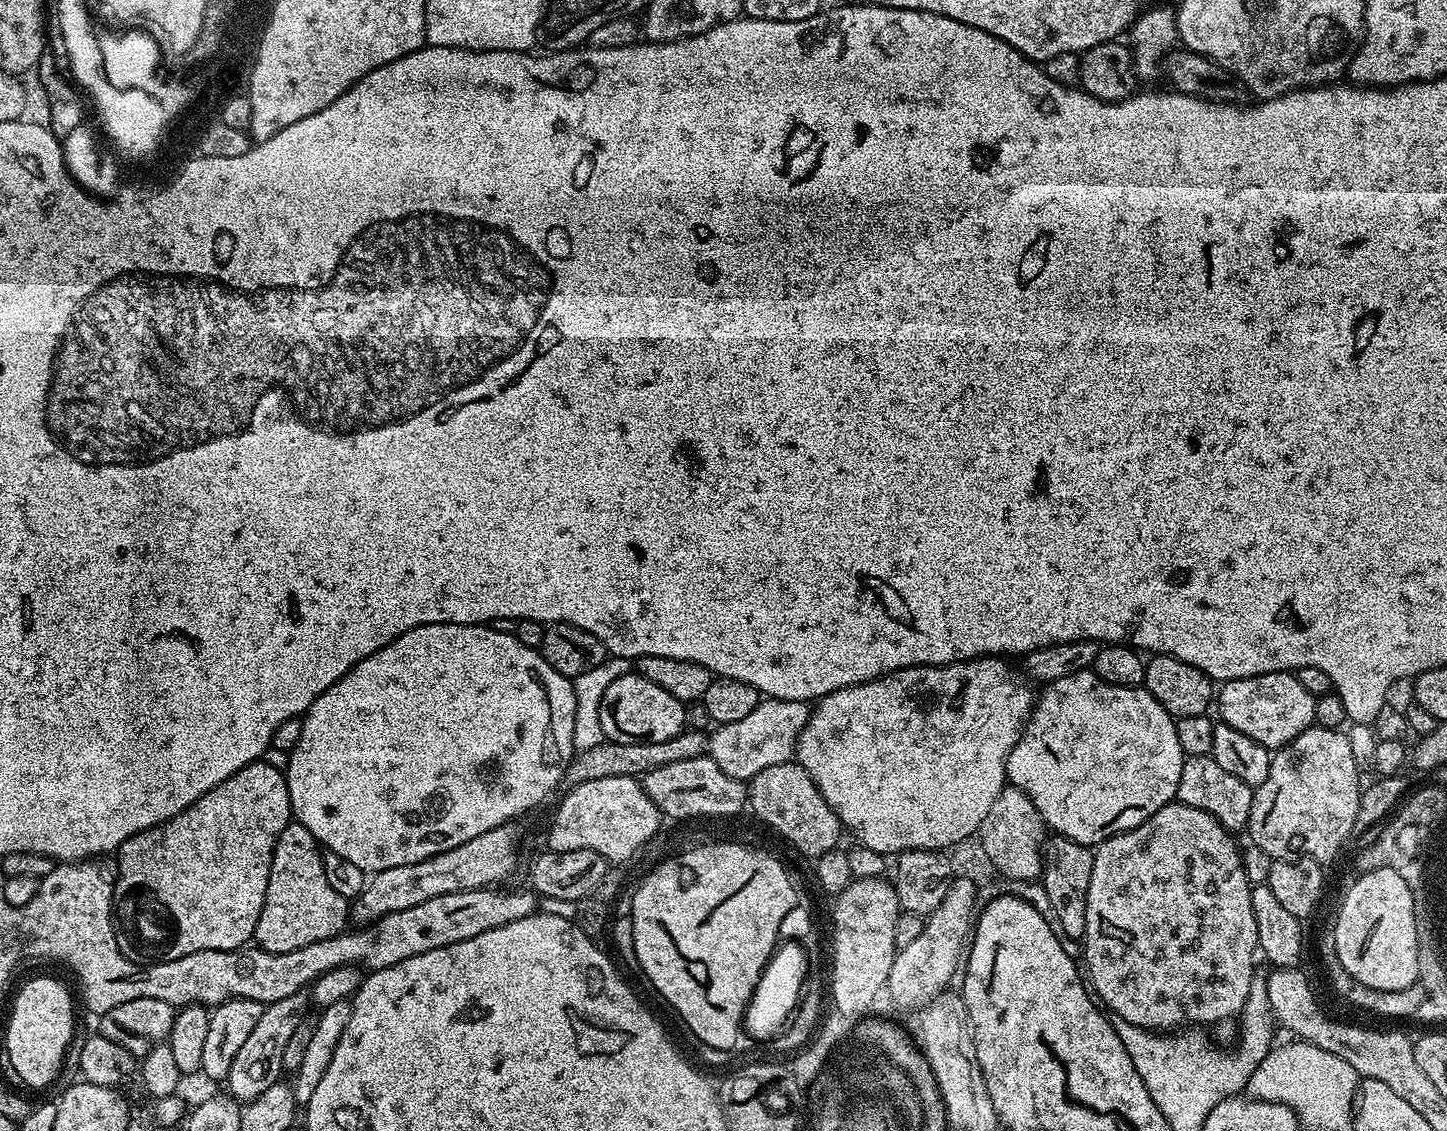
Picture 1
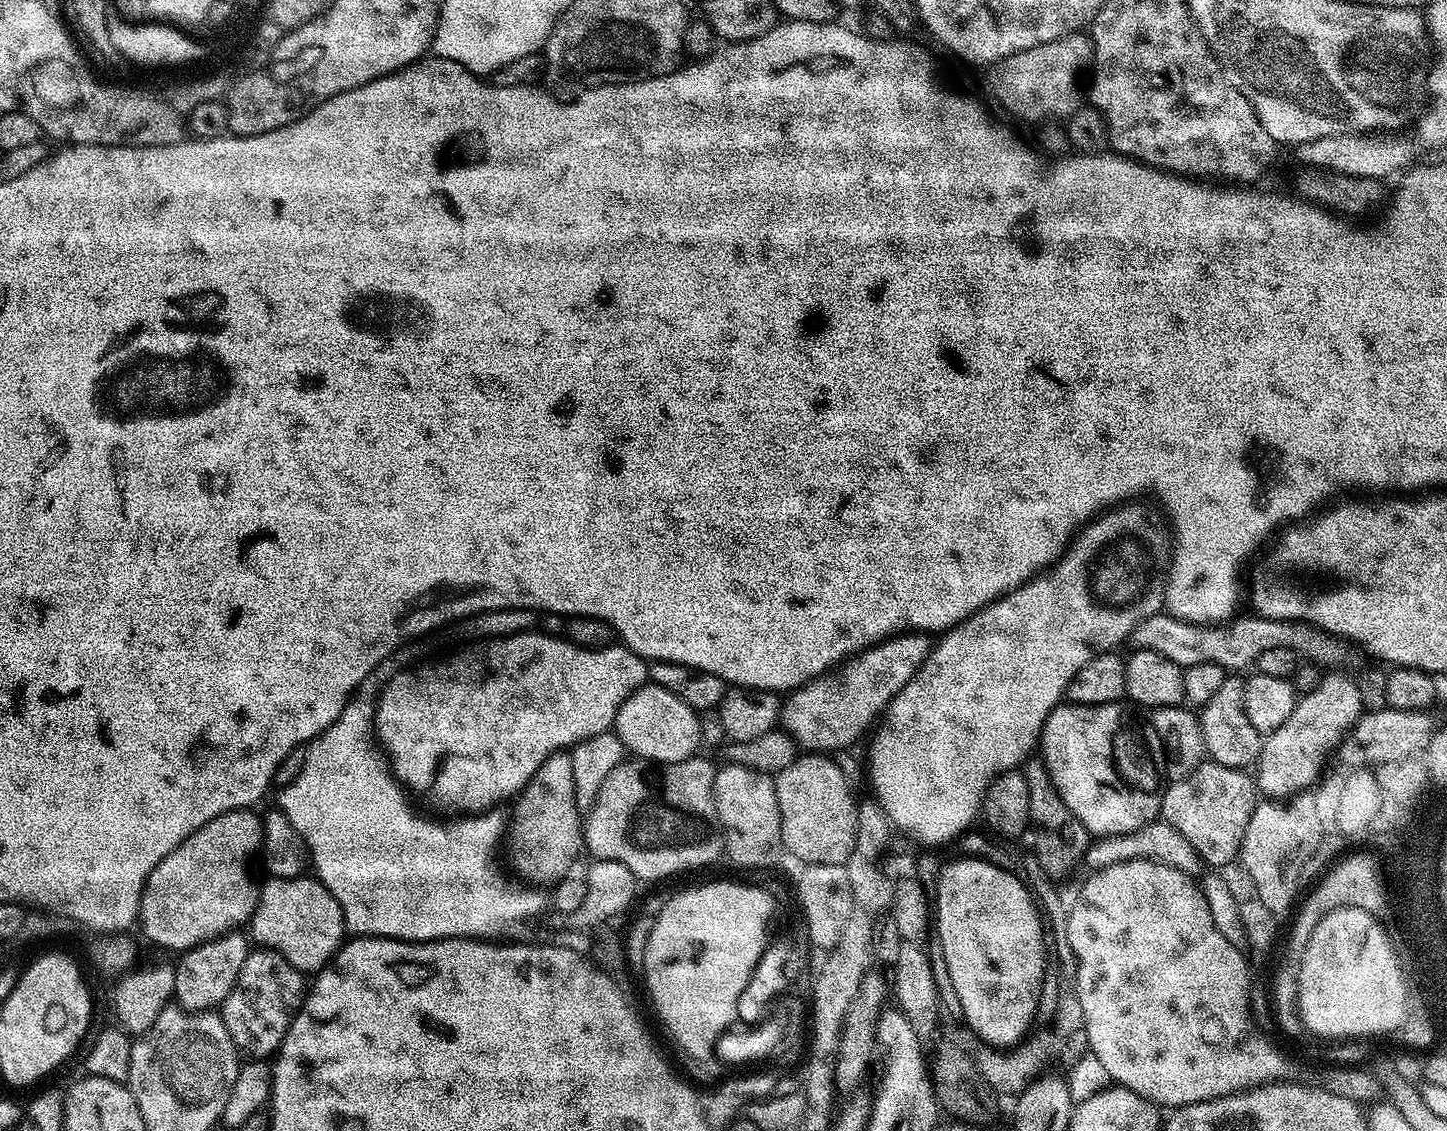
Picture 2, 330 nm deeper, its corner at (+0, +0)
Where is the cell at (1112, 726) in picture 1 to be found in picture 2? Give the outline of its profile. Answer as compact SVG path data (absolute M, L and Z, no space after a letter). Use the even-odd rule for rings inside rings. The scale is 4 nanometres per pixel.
M1061 702L1046 718L1038 741L1039 755L1058 794L1062 794L1062 802L1074 810L1078 822L1096 838L1133 832L1160 816L1160 808L1152 796L1124 792L1120 784L1116 784L1116 776L1112 776L1114 766L1108 736L1120 721L1120 707L1119 703L1086 706Z

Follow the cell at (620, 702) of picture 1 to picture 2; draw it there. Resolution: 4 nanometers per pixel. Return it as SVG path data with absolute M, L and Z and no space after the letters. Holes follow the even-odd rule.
M651 682L630 694L630 698L620 704L614 732L633 757L654 760L658 764L688 760L697 755L701 747L699 715L696 709L686 706L686 702L670 694L670 690Z

